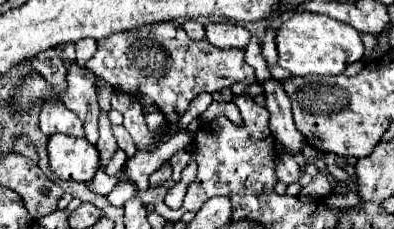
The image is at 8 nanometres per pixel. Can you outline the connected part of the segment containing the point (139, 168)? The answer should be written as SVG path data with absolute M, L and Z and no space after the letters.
M182 128L168 142L158 144L156 150L150 150L150 152L138 150L134 156L130 156L124 164L124 172L140 188L148 188L148 174L160 168L160 164L170 160L170 156L174 156L180 148L184 150L188 144L192 144L192 132L188 128Z

